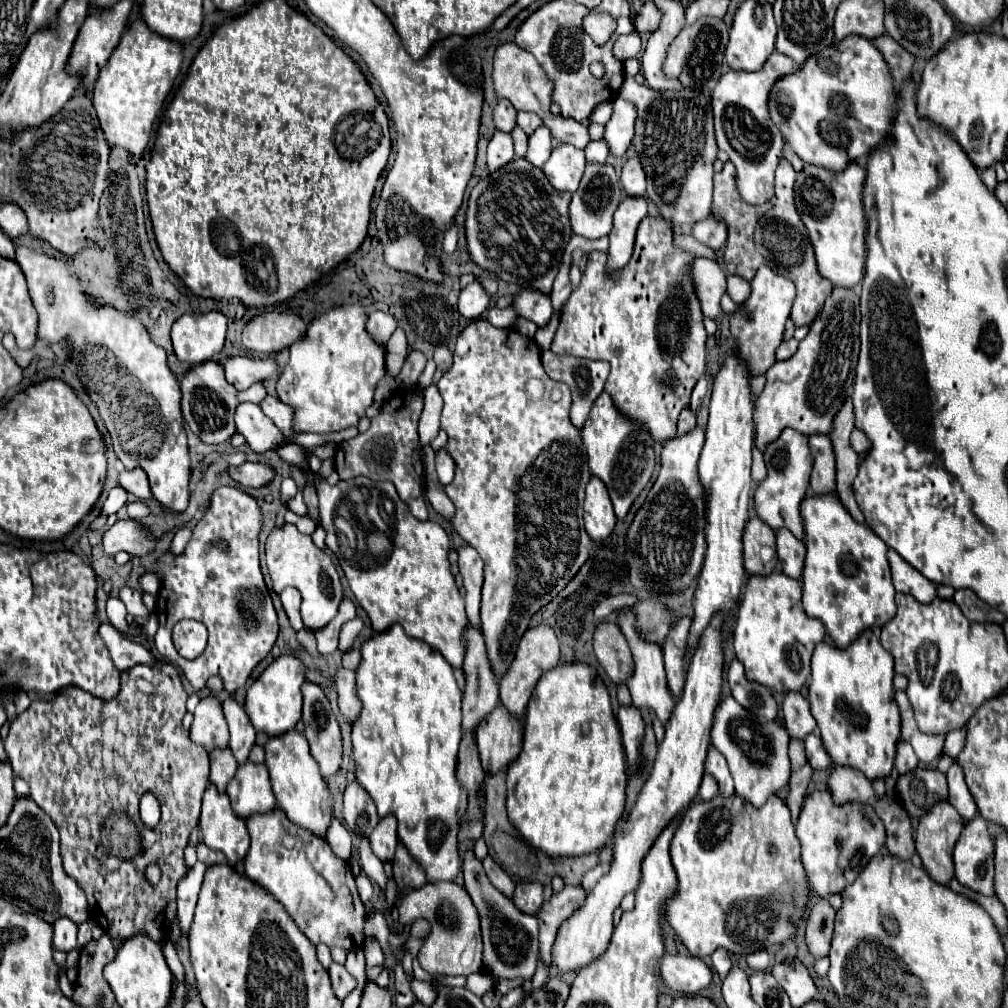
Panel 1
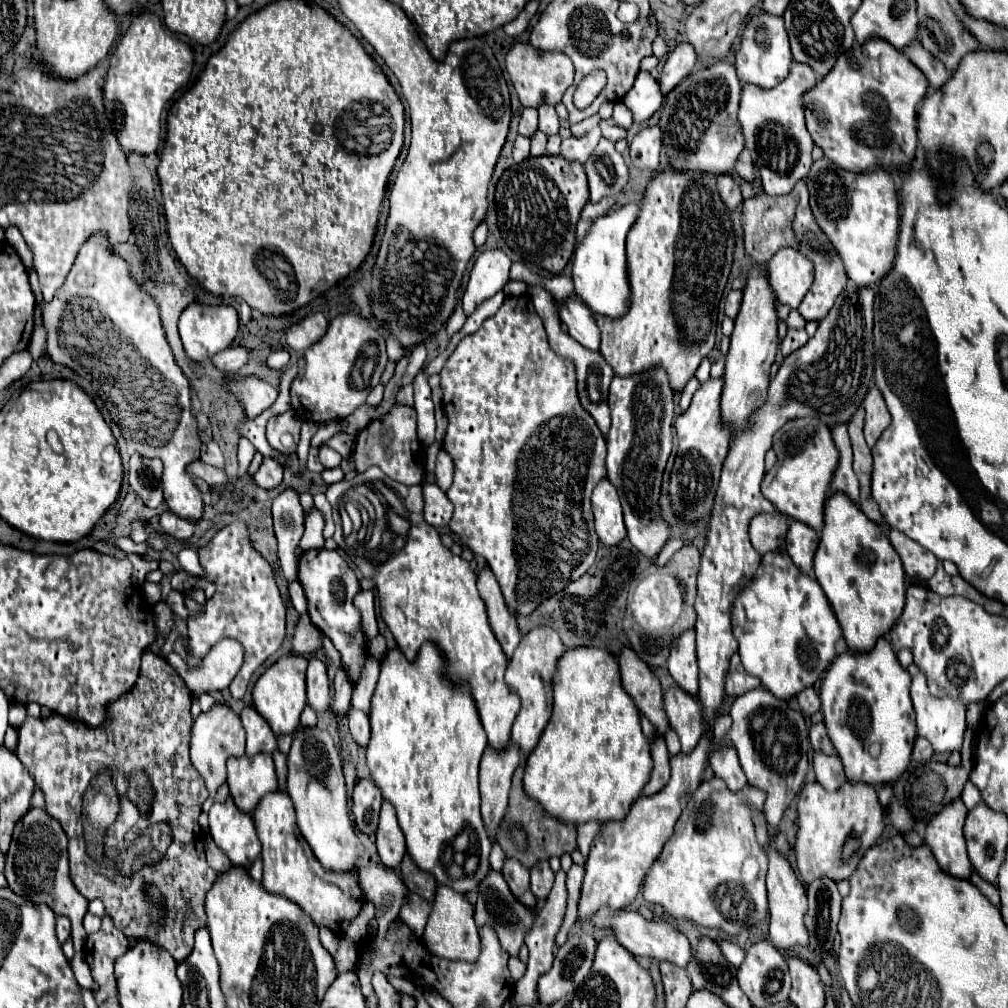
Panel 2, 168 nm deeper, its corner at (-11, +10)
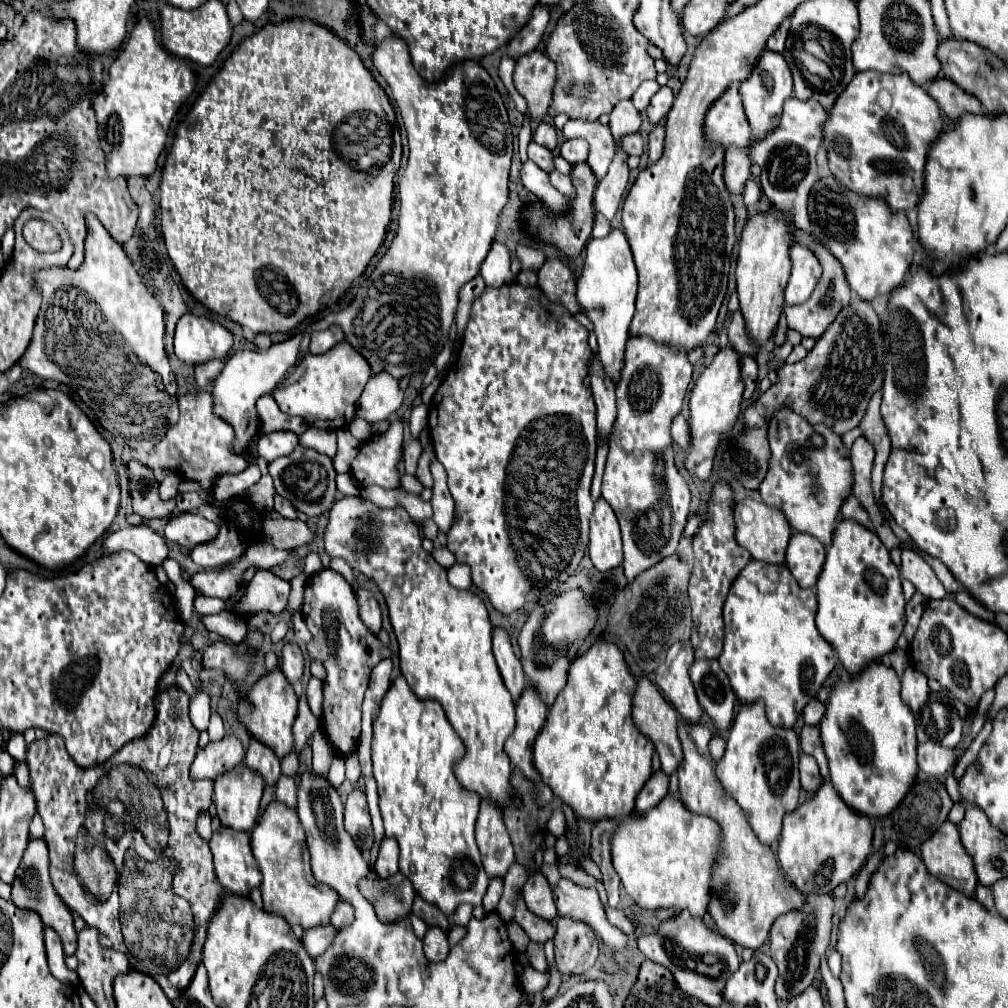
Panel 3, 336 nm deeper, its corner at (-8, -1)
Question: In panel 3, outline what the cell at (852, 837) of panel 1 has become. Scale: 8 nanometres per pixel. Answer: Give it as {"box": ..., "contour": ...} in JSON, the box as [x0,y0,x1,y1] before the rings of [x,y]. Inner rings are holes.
{"box":[778,782,874,894],"contour":[[[826,782],[814,794],[814,798],[806,800],[794,812],[788,812],[784,816],[784,828],[782,828],[782,834],[780,834],[780,840],[778,840],[778,862],[780,862],[786,878],[802,894],[808,894],[808,892],[832,892],[838,884],[848,882],[852,876],[858,874],[858,870],[862,868],[866,856],[870,854],[872,836],[874,836],[872,820],[868,816],[852,810],[848,804],[844,804],[844,800],[836,794],[834,786],[830,782]]]}

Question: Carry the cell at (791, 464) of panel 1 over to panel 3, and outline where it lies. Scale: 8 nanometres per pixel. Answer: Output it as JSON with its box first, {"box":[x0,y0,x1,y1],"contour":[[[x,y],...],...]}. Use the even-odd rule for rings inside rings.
{"box":[760,412,852,548],"contour":[[[778,412],[768,428],[770,440],[770,470],[768,478],[760,484],[760,496],[766,506],[780,510],[788,524],[802,534],[810,534],[826,548],[838,522],[840,504],[850,494],[852,478],[848,476],[848,448],[840,436],[824,426],[812,426],[794,412]]]}

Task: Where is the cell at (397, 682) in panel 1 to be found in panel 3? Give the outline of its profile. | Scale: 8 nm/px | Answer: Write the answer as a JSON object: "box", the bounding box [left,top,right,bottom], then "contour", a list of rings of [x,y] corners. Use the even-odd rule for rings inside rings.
{"box":[372,676,488,914],"contour":[[[398,676],[388,692],[384,694],[382,702],[380,702],[380,708],[378,708],[378,714],[374,718],[374,738],[372,738],[372,766],[374,766],[374,778],[376,778],[376,784],[378,784],[378,794],[380,794],[380,812],[382,812],[382,820],[384,820],[384,832],[386,836],[394,836],[400,844],[400,872],[404,876],[408,876],[408,880],[412,882],[412,886],[416,888],[416,892],[430,904],[436,904],[444,914],[454,914],[456,908],[464,902],[472,904],[472,906],[478,906],[482,904],[482,898],[486,894],[486,888],[488,888],[488,876],[486,876],[486,870],[482,866],[482,856],[478,852],[478,846],[476,846],[476,840],[474,840],[474,824],[476,824],[476,818],[478,818],[478,810],[480,810],[480,796],[472,790],[466,790],[456,774],[454,774],[454,766],[460,762],[460,758],[464,758],[464,752],[466,752],[466,746],[464,742],[460,740],[460,736],[456,734],[456,730],[452,728],[452,724],[448,722],[448,718],[444,716],[444,710],[440,708],[440,702],[438,700],[420,700],[406,684],[404,676]]]}

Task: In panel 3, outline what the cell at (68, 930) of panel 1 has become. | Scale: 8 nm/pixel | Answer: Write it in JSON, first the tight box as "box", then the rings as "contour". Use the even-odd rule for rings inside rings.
{"box":[44,928,78,986],"contour":[[[44,928],[44,940],[46,940],[46,956],[48,956],[50,972],[60,982],[78,986],[78,976],[76,976],[76,972],[66,968],[66,964],[64,964],[64,950],[62,950],[60,938],[56,936],[56,932],[52,932],[52,928]]]}

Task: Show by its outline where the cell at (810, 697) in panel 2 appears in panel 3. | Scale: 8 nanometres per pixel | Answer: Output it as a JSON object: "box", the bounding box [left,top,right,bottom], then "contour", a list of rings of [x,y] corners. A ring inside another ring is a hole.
{"box":[802,700,824,726],"contour":[[[816,700],[808,702],[806,708],[802,710],[802,718],[804,718],[804,722],[806,722],[806,724],[812,724],[812,726],[820,724],[822,716],[824,716],[824,704],[822,704],[822,702],[816,702]]]}

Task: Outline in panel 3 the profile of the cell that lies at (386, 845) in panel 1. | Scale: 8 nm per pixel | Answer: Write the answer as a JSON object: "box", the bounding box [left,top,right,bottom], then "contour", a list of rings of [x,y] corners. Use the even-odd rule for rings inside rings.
{"box":[376,836,400,876],"contour":[[[384,836],[378,848],[378,858],[376,858],[376,872],[380,876],[392,876],[400,872],[398,868],[398,858],[400,858],[400,846],[396,838]]]}

